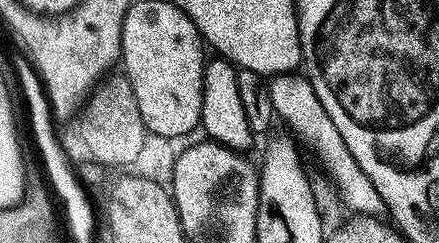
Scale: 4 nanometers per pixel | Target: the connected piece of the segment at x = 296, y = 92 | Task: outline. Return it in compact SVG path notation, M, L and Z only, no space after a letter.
M302 73L276 74L270 79L271 95L273 96L273 108L280 119L283 118L291 125L290 131L300 139L304 138L312 146L324 168L343 182L343 190L351 202L359 202L363 194L359 191L359 185L364 185L365 179L361 168L353 160L349 148L345 148L345 140L341 140L341 132L333 128L333 120L329 120L329 112L317 100L317 92L313 92L313 84Z

